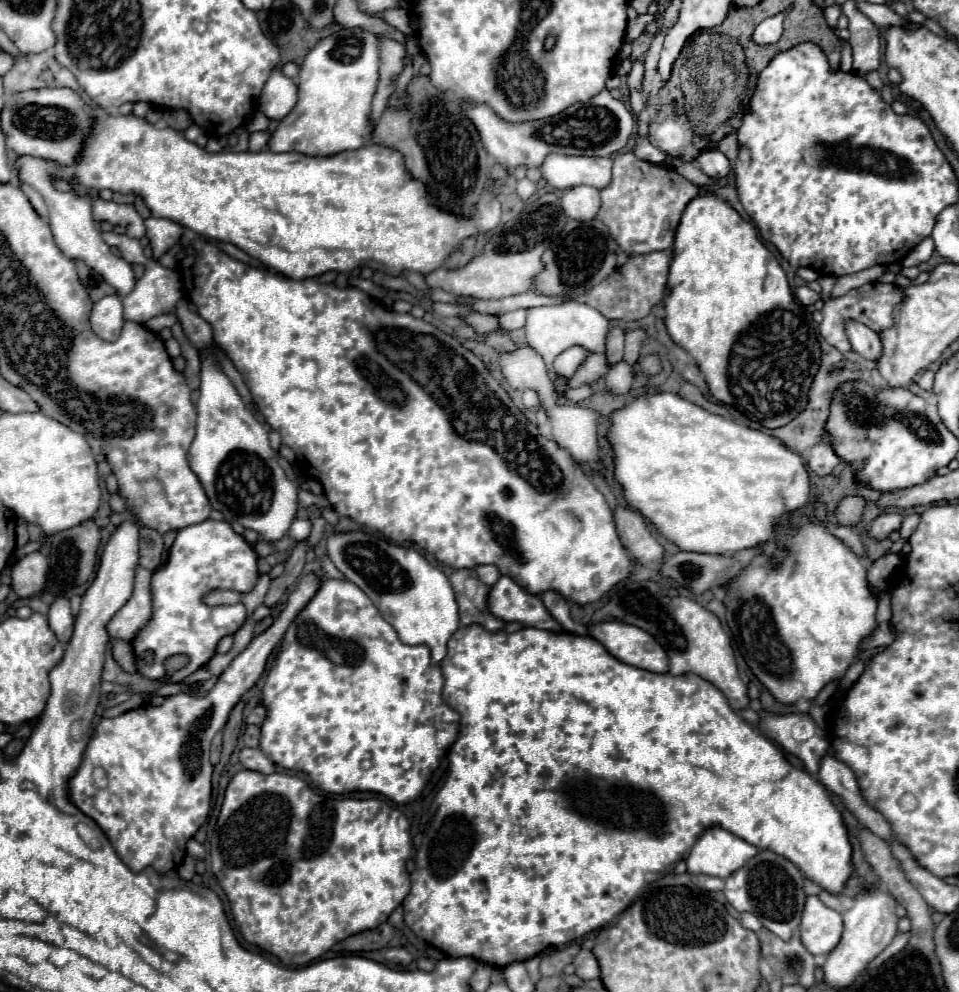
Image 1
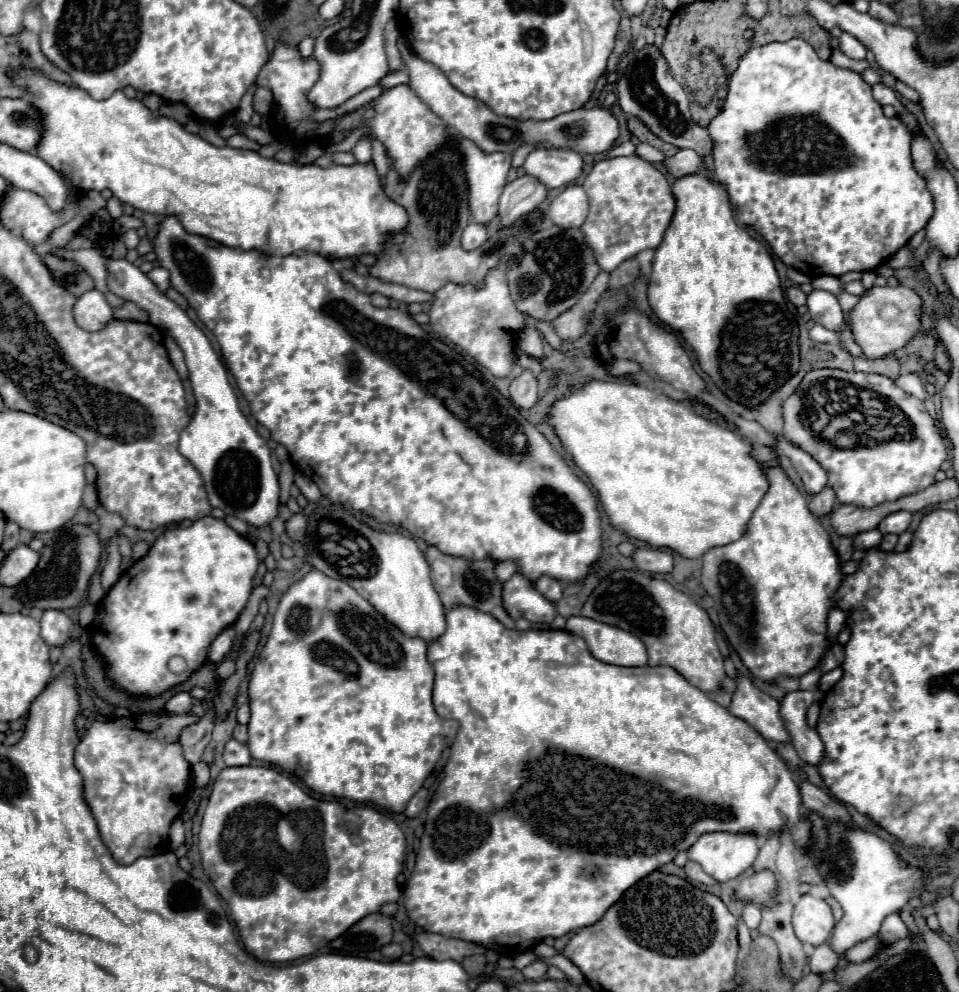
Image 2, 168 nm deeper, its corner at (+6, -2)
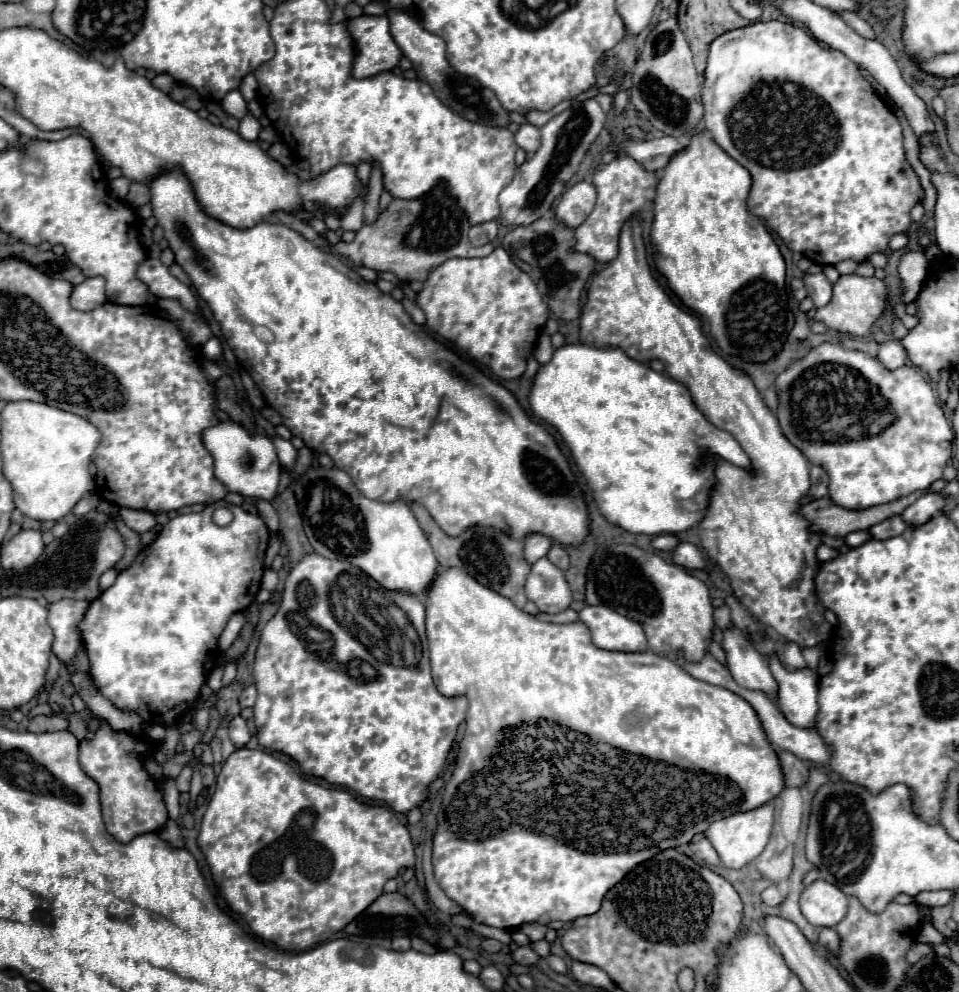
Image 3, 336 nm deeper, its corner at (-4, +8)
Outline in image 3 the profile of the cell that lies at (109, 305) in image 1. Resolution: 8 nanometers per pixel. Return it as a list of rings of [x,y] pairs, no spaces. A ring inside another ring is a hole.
[[[86,278],[78,284],[70,296],[70,304],[76,310],[90,312],[106,302],[106,280],[104,278]]]

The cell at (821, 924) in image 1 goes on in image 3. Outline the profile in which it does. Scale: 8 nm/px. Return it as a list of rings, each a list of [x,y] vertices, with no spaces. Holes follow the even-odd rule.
[[[826,880],[812,882],[800,896],[800,910],[804,918],[818,928],[834,928],[846,914],[846,894]]]

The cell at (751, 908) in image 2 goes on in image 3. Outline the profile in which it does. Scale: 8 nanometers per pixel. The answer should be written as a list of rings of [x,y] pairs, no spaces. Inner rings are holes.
[[[768,886],[764,892],[762,892],[762,902],[768,904],[768,906],[780,906],[784,900],[784,894],[778,886]]]

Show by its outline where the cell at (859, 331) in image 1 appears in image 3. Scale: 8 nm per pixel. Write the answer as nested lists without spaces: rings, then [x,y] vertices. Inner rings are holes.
[[[824,272],[804,276],[804,282],[808,288],[808,296],[814,300],[816,308],[822,308],[832,300],[832,282],[826,278]]]

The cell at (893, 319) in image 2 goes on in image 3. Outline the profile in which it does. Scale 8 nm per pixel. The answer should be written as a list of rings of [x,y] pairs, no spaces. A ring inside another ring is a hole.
[[[858,274],[850,276],[840,276],[840,280],[834,284],[834,298],[830,300],[828,306],[818,308],[814,320],[824,322],[828,328],[846,332],[852,336],[868,336],[874,328],[874,324],[884,316],[886,304],[884,298],[888,296],[888,284],[878,278],[862,278]]]

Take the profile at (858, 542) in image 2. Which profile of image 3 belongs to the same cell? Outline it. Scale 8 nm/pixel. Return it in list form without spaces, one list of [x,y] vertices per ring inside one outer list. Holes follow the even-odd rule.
[[[867,530],[864,531],[856,531],[853,533],[848,534],[844,540],[845,544],[849,547],[858,547],[868,541],[871,538],[870,534]]]

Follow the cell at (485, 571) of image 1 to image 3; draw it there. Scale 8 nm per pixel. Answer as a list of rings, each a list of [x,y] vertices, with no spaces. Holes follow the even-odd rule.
[[[532,534],[532,536],[528,536],[526,542],[524,542],[524,560],[526,560],[528,564],[534,564],[536,560],[540,560],[540,558],[544,558],[544,556],[548,554],[550,546],[552,546],[550,538],[546,538],[546,536],[542,536],[542,534]]]

